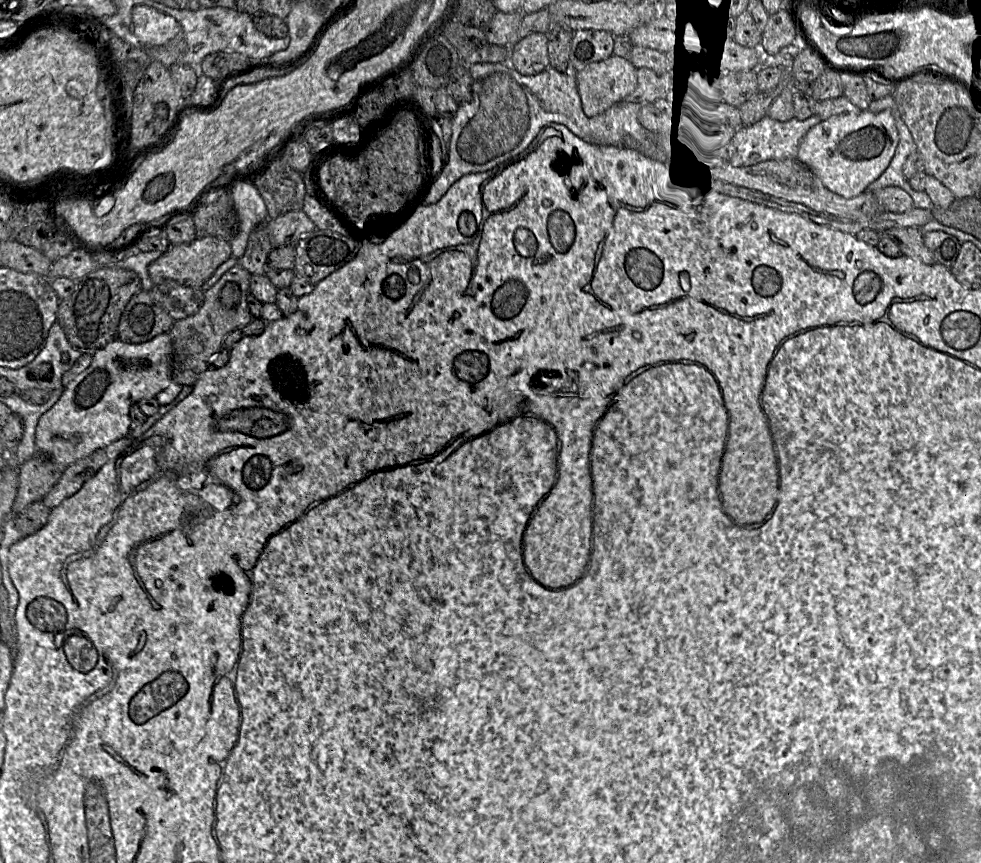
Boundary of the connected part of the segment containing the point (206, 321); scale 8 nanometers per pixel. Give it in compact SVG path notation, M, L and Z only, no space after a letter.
M236 264L204 292L199 311L192 316L176 320L169 334L172 342L170 378L173 383L191 386L209 368L209 362L222 348L223 339L231 331L250 323L253 319L246 297L249 293L251 274Z

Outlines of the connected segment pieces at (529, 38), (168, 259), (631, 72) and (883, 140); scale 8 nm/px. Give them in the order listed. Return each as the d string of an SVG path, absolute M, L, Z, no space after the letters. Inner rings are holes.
M534 32L519 40L510 50L509 63L520 74L537 75L550 67L547 33Z
M197 237L189 243L170 245L167 251L148 265L152 282L175 281L180 285L201 288L215 270L232 256L230 243L216 237Z
M612 55L608 59L592 63L579 71L573 71L576 77L582 108L588 117L597 116L614 104L624 101L636 89L637 70L631 60Z
M892 109L873 113L843 113L813 126L800 143L796 159L807 166L830 191L844 198L865 192L889 166L899 143Z

